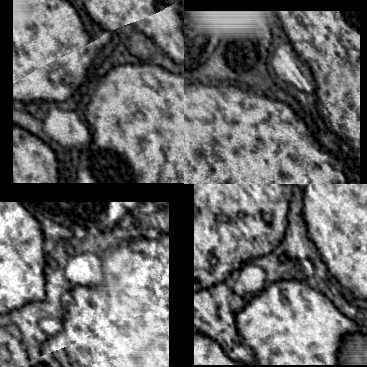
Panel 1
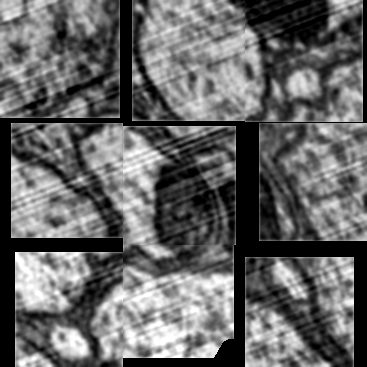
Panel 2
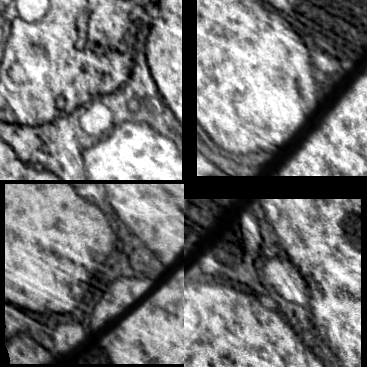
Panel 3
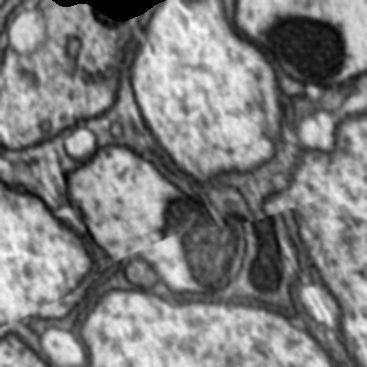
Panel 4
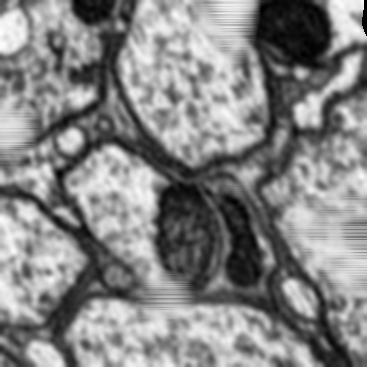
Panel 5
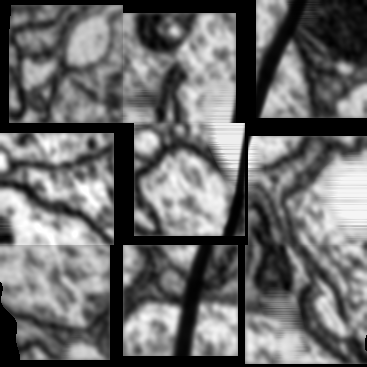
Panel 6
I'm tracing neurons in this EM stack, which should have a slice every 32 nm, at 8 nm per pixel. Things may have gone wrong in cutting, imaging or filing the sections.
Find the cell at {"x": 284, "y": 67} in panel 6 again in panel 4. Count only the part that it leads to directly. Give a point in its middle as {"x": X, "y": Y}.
{"x": 212, "y": 100}

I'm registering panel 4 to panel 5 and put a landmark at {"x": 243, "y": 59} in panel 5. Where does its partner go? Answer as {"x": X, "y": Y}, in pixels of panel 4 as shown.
{"x": 258, "y": 75}

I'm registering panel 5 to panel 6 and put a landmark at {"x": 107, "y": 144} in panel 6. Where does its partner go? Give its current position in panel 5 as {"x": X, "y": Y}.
{"x": 52, "y": 126}

